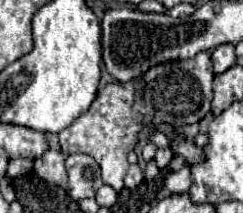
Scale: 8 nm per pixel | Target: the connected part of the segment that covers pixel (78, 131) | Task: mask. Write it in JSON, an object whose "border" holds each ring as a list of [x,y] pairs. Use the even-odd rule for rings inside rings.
{"border":[[[198,52],[194,58],[168,60],[152,66],[136,80],[110,82],[98,90],[98,96],[86,114],[60,132],[62,152],[92,156],[102,168],[104,184],[110,184],[120,192],[130,166],[128,152],[136,148],[140,128],[144,124],[170,124],[174,128],[182,128],[186,124],[200,122],[210,112],[212,78],[214,72],[210,66],[210,54]]]}

